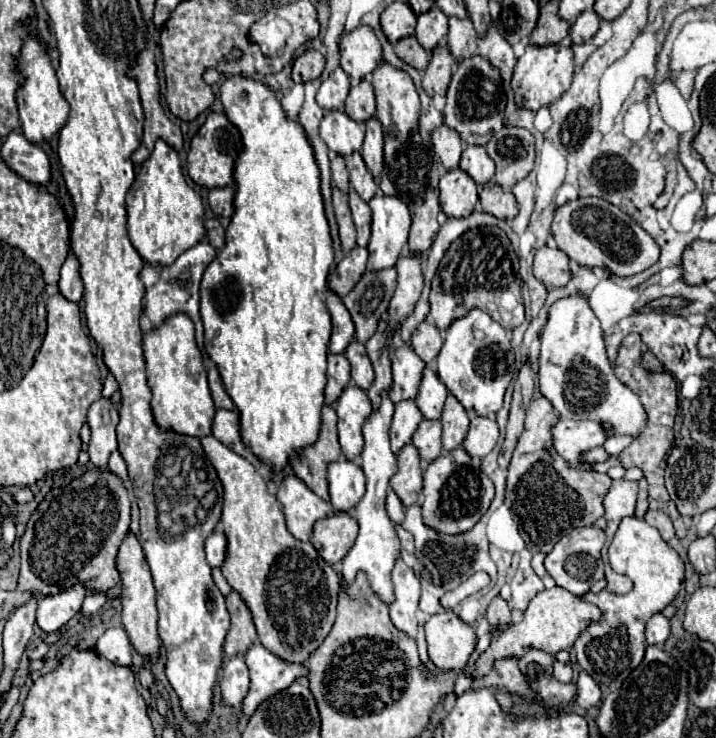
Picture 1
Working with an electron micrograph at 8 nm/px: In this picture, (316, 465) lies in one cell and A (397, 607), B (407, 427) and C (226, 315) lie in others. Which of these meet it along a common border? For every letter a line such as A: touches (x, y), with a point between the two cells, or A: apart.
A: apart
B: apart
C: touches (315, 439)

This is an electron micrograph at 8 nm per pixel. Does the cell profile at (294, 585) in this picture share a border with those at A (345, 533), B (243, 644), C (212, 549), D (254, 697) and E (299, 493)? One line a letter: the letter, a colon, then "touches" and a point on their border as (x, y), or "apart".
A: touches (320, 555)
B: touches (249, 610)
C: touches (225, 545)
D: touches (279, 655)
E: touches (285, 520)

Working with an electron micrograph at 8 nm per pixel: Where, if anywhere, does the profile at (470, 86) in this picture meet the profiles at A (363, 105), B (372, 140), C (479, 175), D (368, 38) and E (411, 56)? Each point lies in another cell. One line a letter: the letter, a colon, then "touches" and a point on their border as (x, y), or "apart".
A: apart
B: apart
C: touches (475, 144)
D: apart
E: apart

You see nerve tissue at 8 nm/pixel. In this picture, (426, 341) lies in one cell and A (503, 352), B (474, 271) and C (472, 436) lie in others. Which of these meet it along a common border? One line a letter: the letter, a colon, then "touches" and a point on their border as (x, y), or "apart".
A: touches (440, 349)
B: touches (435, 325)
C: apart

